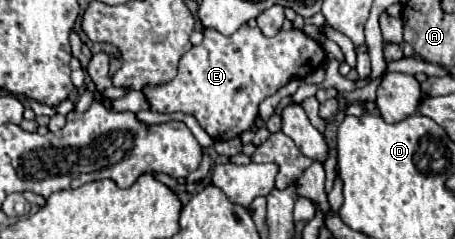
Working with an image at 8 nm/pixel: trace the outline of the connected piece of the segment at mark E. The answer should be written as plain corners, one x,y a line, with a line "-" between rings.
247,24
233,36
205,30
203,42
181,56
177,76
161,86
145,86
143,94
151,112
191,114
213,140
229,140
253,128
261,100
273,96
289,80
309,76
325,58
321,44
297,28
281,28
271,38

